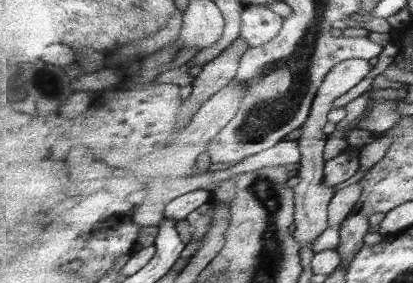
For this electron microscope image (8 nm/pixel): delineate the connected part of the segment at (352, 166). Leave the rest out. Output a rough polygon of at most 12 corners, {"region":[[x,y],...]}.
{"region":[[364,145],[326,161],[324,185],[336,188],[360,169]]}

